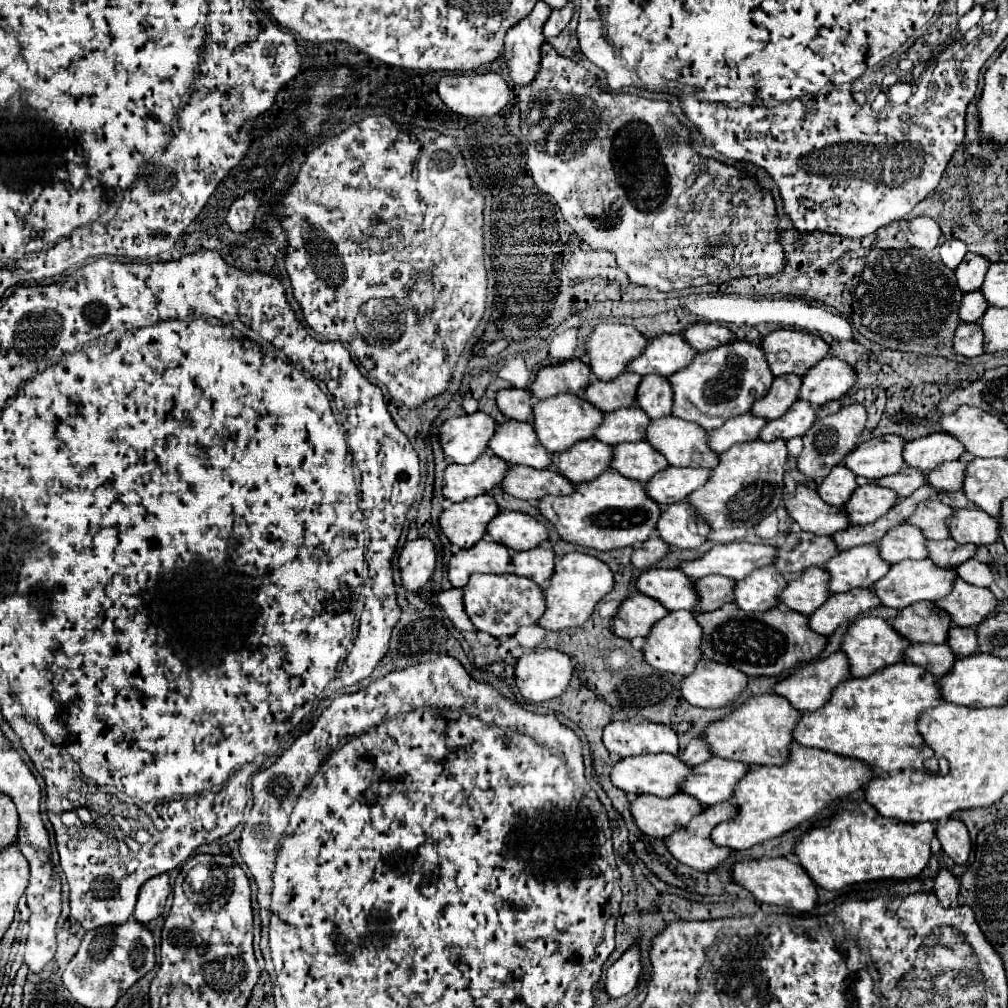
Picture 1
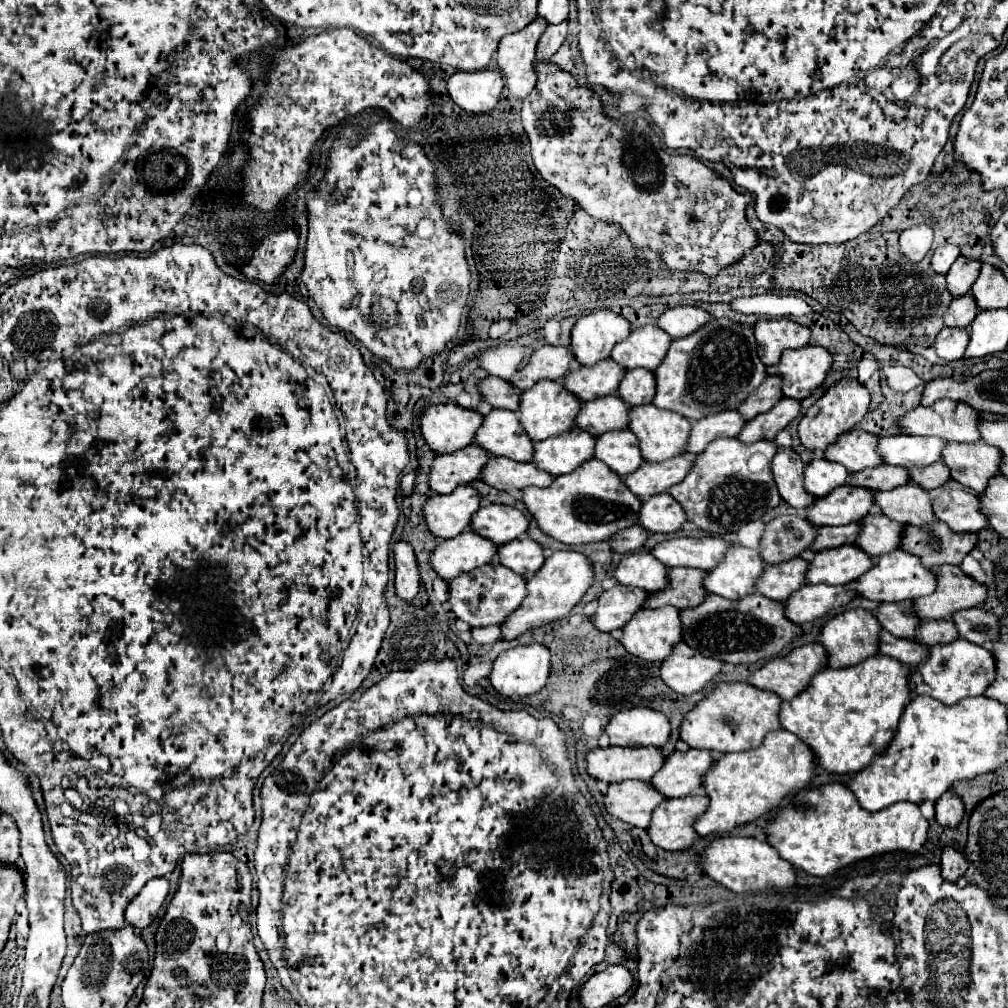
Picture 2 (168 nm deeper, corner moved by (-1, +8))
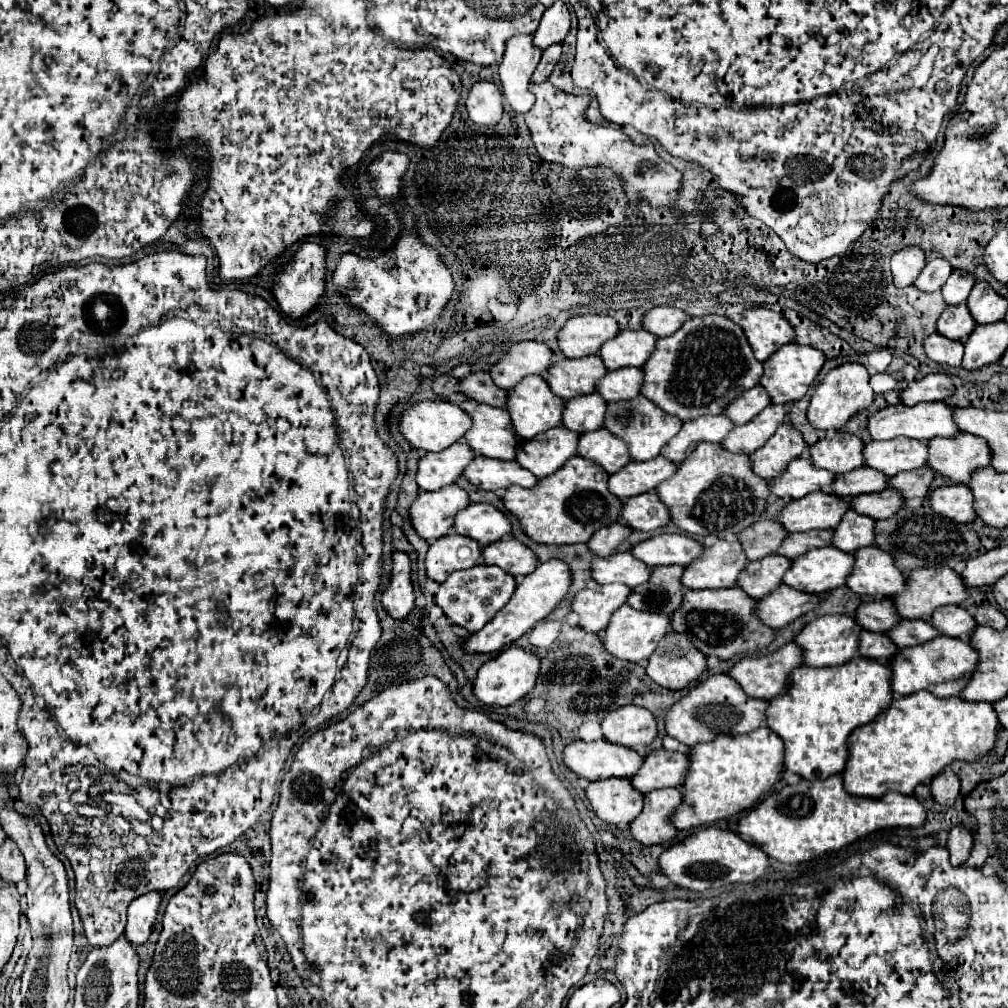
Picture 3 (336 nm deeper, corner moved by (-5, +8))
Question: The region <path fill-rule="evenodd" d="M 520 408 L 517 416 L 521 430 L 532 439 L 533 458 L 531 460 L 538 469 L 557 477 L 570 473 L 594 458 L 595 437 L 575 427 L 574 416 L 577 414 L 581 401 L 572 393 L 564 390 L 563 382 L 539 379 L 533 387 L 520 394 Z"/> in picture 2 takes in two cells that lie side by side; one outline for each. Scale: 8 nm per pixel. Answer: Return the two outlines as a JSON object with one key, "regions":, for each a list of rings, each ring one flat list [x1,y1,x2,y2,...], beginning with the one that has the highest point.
{"regions":[[[539,379,533,387,520,394,520,408,517,416,520,422,521,430,532,439,532,442,542,441,550,437,562,435,573,427,573,420,577,414,578,406,581,401,573,397,572,393,564,390,563,382,550,381,548,379]],[[573,425,562,435,533,442,531,460,538,469,557,477,594,458,595,437]]]}

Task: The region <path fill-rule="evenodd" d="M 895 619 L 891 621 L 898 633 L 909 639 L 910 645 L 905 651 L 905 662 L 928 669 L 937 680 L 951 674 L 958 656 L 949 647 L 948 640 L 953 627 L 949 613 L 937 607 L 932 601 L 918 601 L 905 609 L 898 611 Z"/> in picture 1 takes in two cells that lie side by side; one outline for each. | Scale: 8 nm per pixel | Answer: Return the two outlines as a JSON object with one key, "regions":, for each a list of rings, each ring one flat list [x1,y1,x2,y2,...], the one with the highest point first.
{"regions":[[[918,601,898,611,891,621,898,633,914,643,948,643,953,627,949,613,932,601]],[[914,643,905,651,905,662,928,669,937,680,951,674,958,656,948,643]]]}

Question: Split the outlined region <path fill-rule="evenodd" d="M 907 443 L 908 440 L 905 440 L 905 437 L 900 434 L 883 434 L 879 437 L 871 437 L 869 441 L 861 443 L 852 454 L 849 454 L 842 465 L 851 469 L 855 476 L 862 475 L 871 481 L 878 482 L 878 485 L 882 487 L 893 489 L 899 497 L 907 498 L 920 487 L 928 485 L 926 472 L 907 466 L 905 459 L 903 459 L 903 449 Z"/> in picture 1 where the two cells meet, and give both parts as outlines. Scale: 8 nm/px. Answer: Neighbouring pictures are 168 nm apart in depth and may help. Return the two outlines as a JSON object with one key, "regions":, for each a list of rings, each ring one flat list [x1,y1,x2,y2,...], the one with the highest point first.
{"regions":[[[883,434,871,437,869,441,861,443,842,463,851,469,855,476,862,475,871,481,899,473,907,463,903,459,903,449,908,440,900,434]],[[907,466,899,473,879,479,878,485,893,489,899,497,907,498,908,495,912,495,920,487,928,485,928,480,926,472]]]}

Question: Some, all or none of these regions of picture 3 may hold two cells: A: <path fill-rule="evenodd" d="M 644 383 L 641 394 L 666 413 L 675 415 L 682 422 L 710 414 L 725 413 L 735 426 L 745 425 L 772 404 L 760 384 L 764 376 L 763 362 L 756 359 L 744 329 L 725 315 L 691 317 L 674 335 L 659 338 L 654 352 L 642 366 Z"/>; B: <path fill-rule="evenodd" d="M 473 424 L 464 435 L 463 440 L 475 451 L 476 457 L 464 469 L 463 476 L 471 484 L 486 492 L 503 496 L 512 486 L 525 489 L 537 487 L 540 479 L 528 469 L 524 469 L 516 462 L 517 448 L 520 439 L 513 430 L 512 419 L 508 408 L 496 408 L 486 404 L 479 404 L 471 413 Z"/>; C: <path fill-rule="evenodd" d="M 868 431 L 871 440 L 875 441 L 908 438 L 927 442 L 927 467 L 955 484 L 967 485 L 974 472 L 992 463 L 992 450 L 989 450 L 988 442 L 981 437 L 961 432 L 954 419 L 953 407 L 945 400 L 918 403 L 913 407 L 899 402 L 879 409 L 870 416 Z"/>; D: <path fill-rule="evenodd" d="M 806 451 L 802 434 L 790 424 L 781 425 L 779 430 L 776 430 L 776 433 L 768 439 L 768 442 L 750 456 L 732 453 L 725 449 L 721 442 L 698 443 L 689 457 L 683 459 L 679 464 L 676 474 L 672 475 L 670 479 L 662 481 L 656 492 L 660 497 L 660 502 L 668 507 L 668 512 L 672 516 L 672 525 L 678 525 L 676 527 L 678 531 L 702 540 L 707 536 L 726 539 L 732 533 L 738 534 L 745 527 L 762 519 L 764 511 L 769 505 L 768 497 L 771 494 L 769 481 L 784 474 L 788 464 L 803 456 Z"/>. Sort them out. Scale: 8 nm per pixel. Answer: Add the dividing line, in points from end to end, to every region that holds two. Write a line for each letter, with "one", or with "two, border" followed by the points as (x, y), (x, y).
A: two, border (759, 384), (748, 388), (737, 396), (724, 411)
B: two, border (476, 454), (501, 460), (514, 460)
C: two, border (960, 433), (949, 437), (936, 436), (927, 442)
D: two, border (749, 456), (751, 468), (768, 482)

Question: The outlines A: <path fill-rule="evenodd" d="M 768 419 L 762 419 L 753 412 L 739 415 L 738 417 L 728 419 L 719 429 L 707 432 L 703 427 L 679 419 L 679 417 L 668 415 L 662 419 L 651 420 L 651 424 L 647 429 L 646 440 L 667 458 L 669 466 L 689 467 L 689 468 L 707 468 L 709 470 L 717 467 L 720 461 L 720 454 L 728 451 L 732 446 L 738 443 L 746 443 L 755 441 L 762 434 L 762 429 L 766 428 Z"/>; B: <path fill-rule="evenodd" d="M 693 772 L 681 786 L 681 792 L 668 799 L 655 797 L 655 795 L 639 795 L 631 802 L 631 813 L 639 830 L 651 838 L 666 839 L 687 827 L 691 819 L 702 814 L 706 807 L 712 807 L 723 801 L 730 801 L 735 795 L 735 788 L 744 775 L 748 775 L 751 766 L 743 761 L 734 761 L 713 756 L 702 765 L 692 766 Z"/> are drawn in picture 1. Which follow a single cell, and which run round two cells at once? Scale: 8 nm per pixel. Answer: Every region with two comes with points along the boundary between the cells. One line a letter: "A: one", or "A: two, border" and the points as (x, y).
A: two, border (708, 432), (708, 444), (720, 453)
B: two, border (681, 792), (694, 796), (706, 806)

